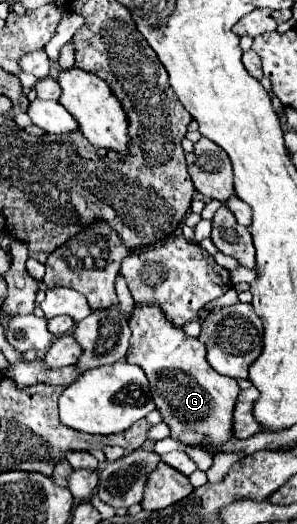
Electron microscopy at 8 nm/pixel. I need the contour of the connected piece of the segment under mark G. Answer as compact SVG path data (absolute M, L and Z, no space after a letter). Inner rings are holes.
M137 306L129 326L133 336L127 362L141 366L149 378L153 400L171 430L171 438L195 448L219 448L223 442L235 440L235 434L231 434L231 414L241 390L237 380L215 372L205 360L205 346L165 320L159 306Z

